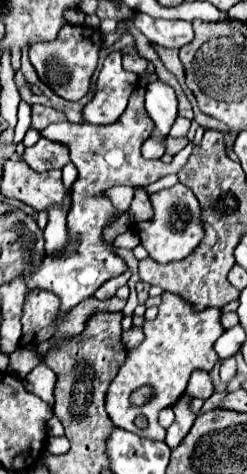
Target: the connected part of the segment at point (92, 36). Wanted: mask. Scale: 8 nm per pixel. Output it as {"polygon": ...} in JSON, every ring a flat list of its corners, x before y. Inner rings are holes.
{"polygon":[[65,24,59,30,55,40,31,44,29,60,31,60,39,80,45,82,57,96,71,100,71,102,77,102,91,90,91,78,97,70,101,44,103,44,103,36,97,28]]}

